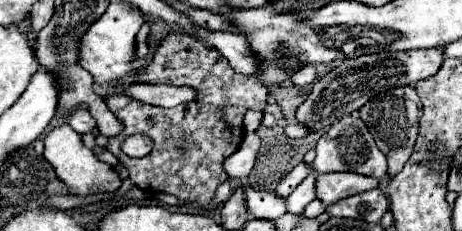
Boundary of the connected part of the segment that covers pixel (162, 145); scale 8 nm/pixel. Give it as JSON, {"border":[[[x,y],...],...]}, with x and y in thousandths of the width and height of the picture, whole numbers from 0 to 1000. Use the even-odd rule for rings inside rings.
{"border":[[[370,143],[357,169],[348,169],[344,212],[335,221],[331,255],[323,273],[314,273],[310,290],[301,290],[292,307],[292,333],[305,333],[305,351],[361,351],[370,368],[405,368],[426,394],[426,420],[422,420],[422,437],[409,437],[405,455],[374,463],[374,472],[327,463],[327,455],[314,455],[305,437],[292,437],[292,429],[266,420],[266,411],[227,420],[227,446],[240,472],[240,489],[271,550],[258,584],[236,602],[232,645],[279,732],[279,775],[301,818],[327,827],[327,835],[370,835],[396,870],[422,870],[435,887],[457,879],[470,810],[478,792],[487,792],[487,775],[491,775],[491,749],[483,740],[483,688],[496,680],[500,662],[509,662],[517,619],[526,610],[526,584],[530,584],[526,498],[539,472],[552,472],[552,481],[574,472],[578,368],[569,368],[561,351],[561,333],[552,333],[552,325],[513,325],[500,299],[496,264],[478,229],[465,229],[465,212],[448,212],[448,195],[439,177],[431,177],[426,160],[413,160],[409,143]],[[284,576],[318,576],[331,602],[331,654],[318,680],[288,688],[262,654],[266,602],[279,593]]]}

